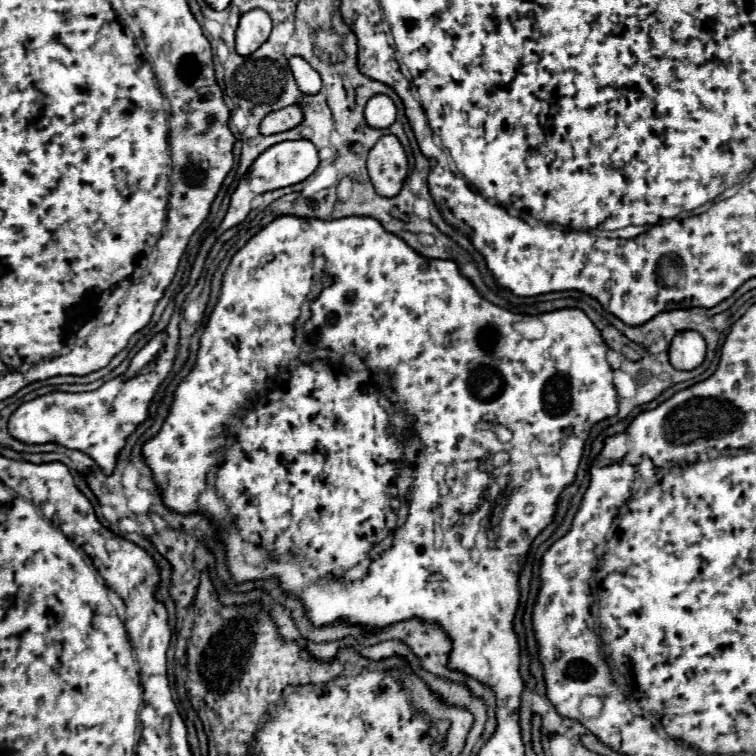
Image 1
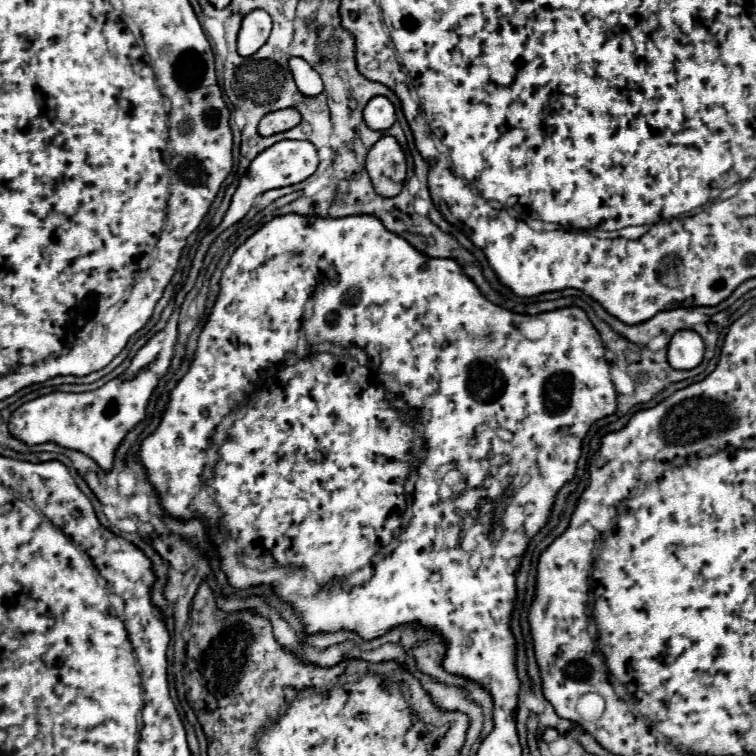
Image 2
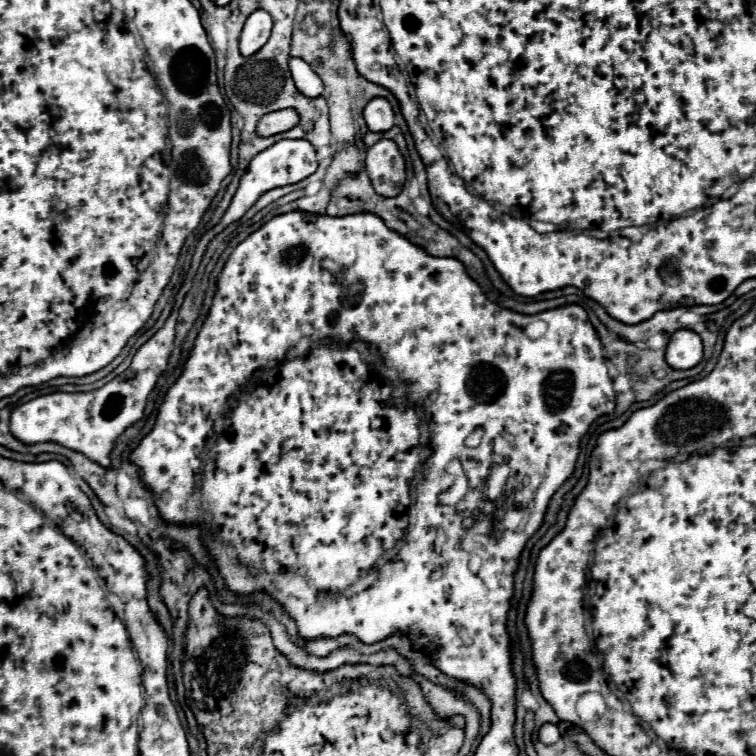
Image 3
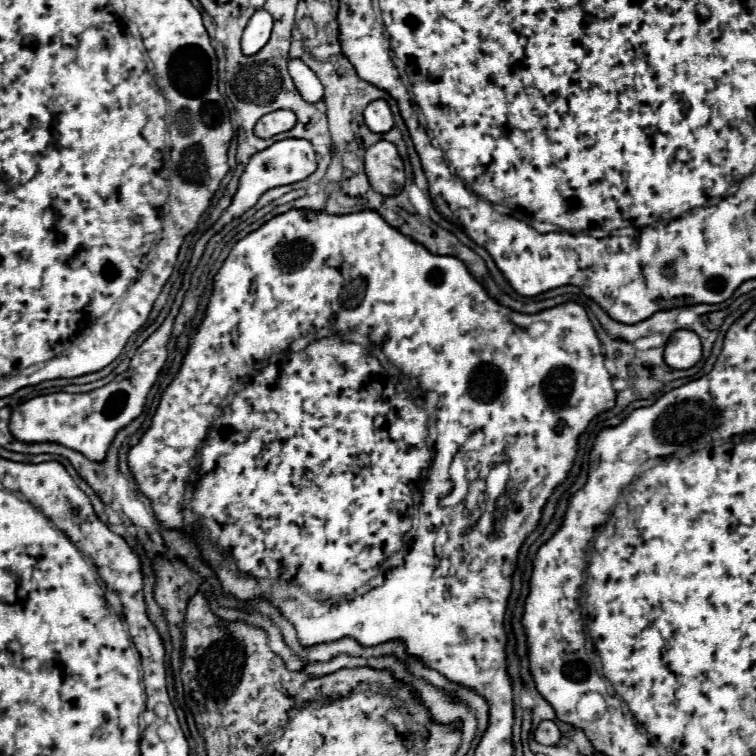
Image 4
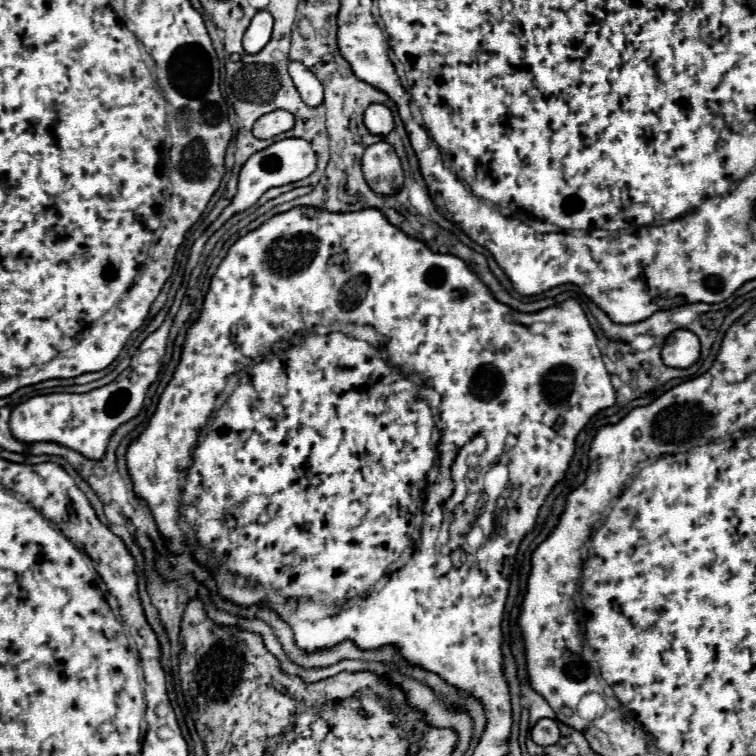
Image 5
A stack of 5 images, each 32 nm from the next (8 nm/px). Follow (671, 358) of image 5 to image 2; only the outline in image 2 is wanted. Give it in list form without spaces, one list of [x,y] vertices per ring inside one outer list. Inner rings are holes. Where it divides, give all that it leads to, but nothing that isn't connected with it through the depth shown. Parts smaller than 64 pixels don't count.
[[[680,330],[668,344],[668,364],[676,370],[692,370],[704,358],[704,346],[700,334],[694,330]]]

